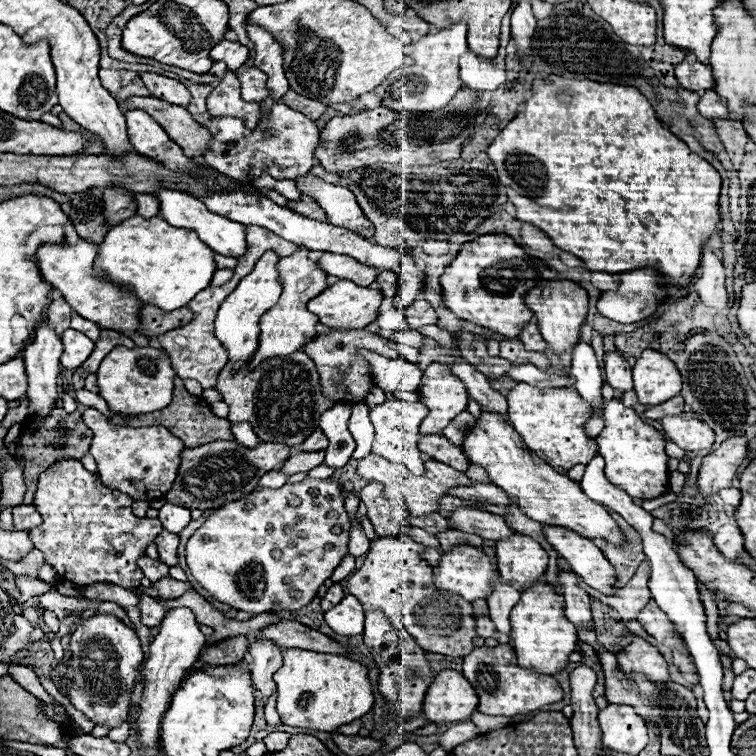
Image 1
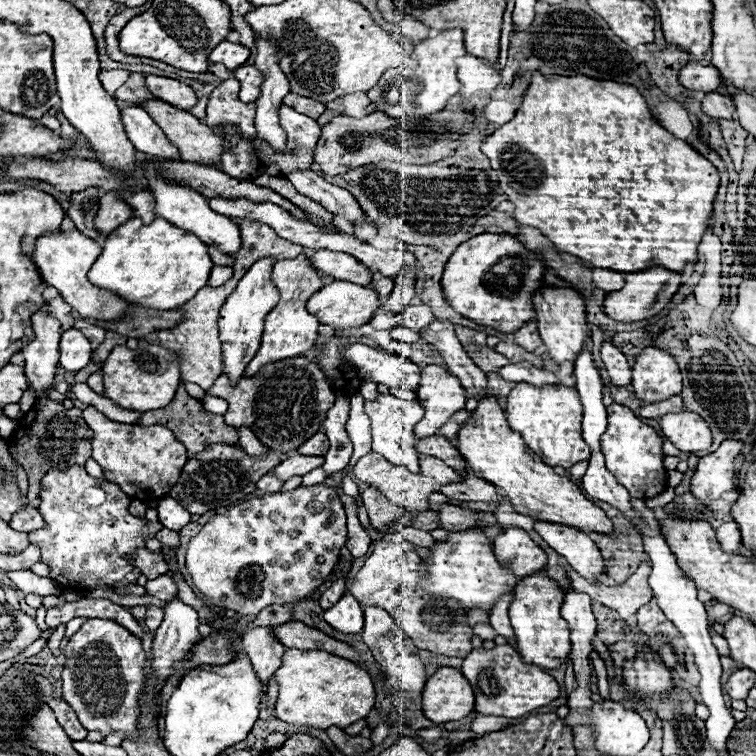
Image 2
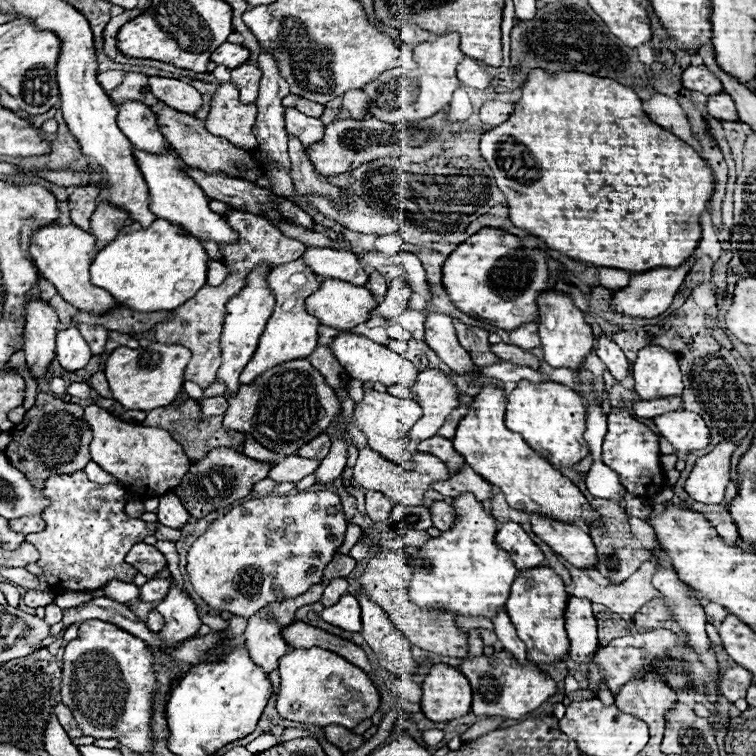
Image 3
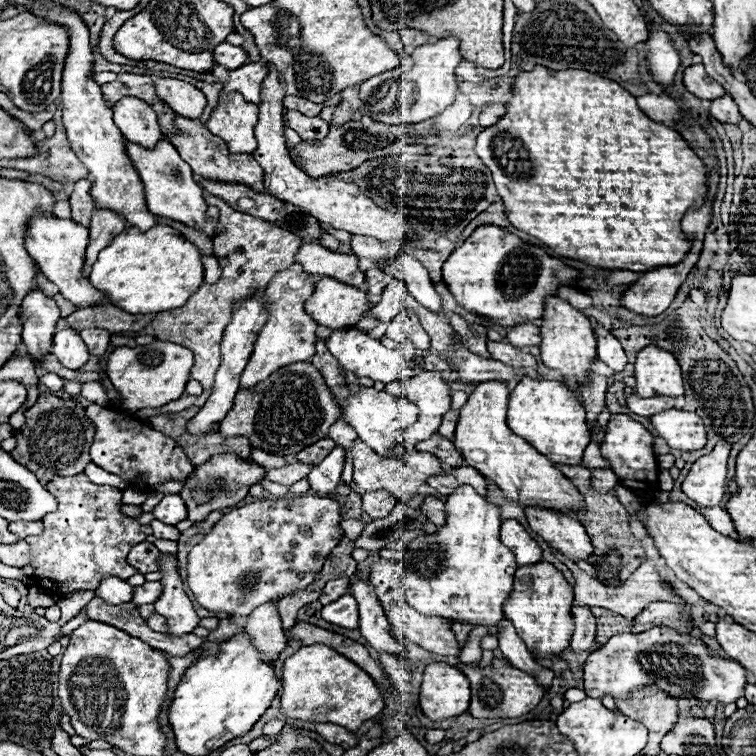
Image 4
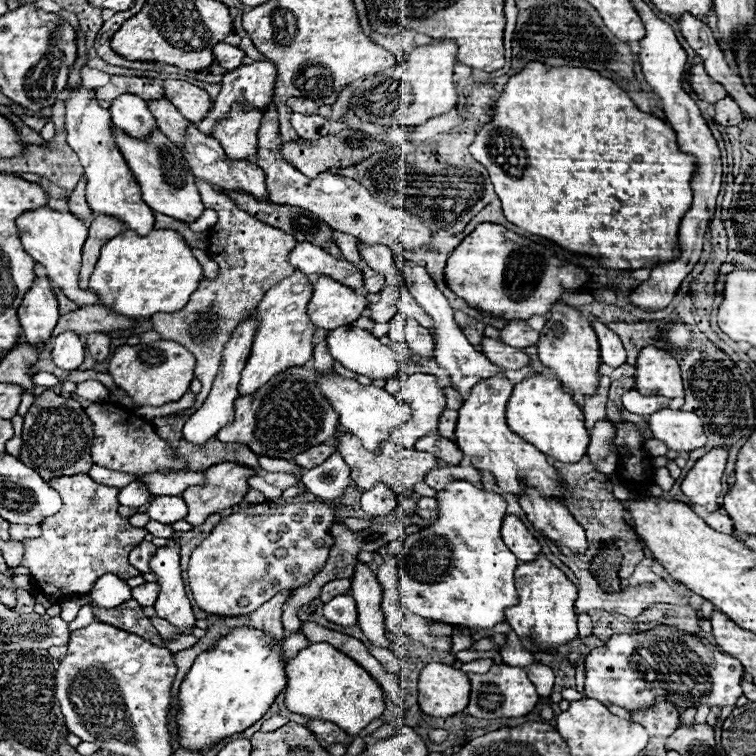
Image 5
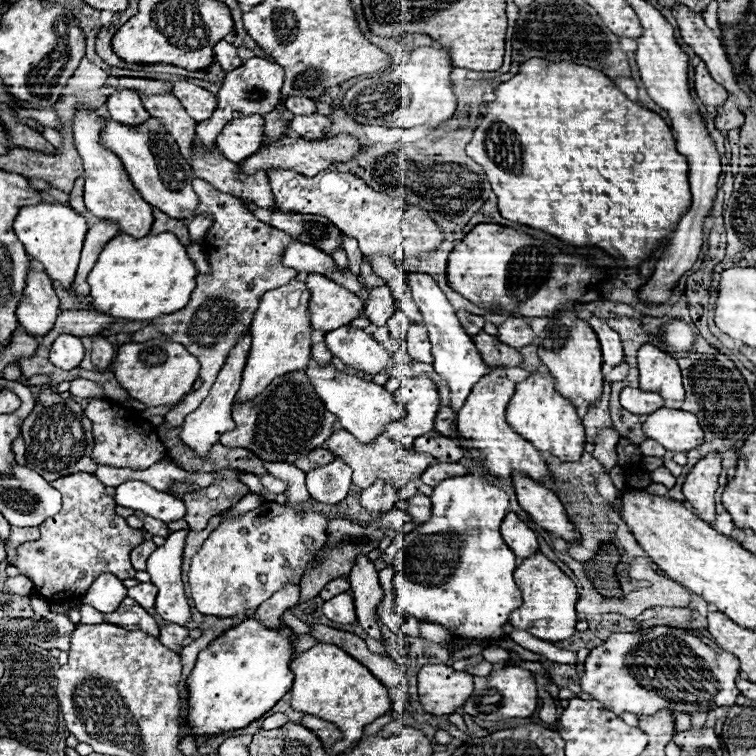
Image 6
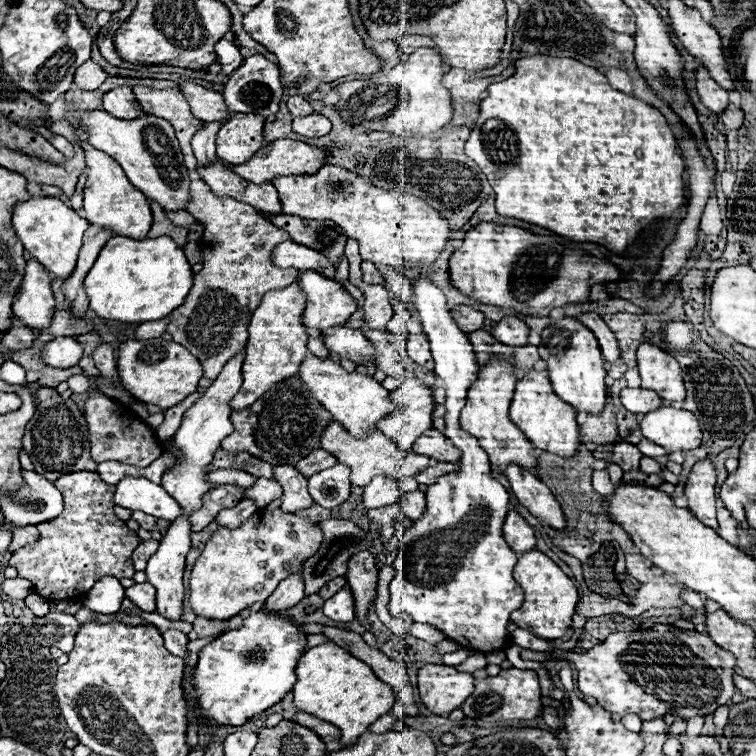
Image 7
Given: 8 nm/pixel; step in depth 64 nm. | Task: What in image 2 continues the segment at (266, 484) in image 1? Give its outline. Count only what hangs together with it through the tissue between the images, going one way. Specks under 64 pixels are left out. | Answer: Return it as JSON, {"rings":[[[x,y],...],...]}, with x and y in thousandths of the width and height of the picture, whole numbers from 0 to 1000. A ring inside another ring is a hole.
{"rings":[[[352,627],[341,640],[339,640],[339,646],[344,648],[344,651],[368,651],[370,646],[373,646],[373,635],[365,635],[365,630],[360,630],[360,627]]]}

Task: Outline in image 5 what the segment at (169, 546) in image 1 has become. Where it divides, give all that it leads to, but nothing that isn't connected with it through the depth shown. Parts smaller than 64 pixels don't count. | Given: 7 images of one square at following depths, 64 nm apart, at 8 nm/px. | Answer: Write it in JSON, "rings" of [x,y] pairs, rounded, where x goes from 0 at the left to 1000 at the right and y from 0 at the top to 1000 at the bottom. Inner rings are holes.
{"rings":[[[196,688],[193,701],[196,701],[201,709],[206,709],[206,712],[228,712],[228,696],[212,693],[212,690],[206,690],[206,688]]]}

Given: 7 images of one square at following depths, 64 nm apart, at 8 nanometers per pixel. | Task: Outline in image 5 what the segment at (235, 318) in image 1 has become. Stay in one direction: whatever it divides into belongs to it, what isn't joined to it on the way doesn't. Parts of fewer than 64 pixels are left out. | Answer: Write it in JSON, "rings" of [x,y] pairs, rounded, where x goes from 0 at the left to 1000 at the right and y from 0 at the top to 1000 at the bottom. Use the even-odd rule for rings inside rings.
{"rings":[[[331,418],[328,423],[323,423],[307,442],[307,447],[302,450],[296,466],[294,466],[294,481],[291,481],[291,492],[283,503],[283,511],[275,521],[275,526],[270,529],[270,534],[246,556],[243,561],[243,579],[254,587],[272,587],[278,579],[283,579],[299,561],[304,561],[310,556],[310,529],[315,526],[315,505],[317,505],[317,492],[323,489],[323,481],[331,471],[331,458],[336,450],[336,439],[339,439],[339,429],[341,423],[336,418]]]}

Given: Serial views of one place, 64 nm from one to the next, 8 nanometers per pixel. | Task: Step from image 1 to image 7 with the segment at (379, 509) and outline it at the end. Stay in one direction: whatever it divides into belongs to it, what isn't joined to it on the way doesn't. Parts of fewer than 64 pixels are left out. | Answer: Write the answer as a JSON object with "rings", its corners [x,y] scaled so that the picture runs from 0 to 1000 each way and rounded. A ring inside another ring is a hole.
{"rings":[[[497,630],[481,646],[479,661],[481,661],[481,669],[489,675],[489,672],[516,669],[516,667],[521,667],[526,661],[526,656],[529,656],[529,648],[526,648],[526,638],[521,632]]]}

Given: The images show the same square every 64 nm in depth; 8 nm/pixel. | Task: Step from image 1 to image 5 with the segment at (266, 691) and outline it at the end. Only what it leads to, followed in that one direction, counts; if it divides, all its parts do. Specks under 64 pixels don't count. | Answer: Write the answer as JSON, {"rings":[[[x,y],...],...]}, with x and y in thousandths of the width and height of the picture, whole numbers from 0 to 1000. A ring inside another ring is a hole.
{"rings":[[[373,780],[365,788],[360,788],[354,796],[349,796],[341,807],[331,812],[331,828],[344,831],[347,836],[354,836],[357,841],[365,841],[365,847],[376,847],[376,831],[370,823],[373,802],[381,796],[389,780]]]}

